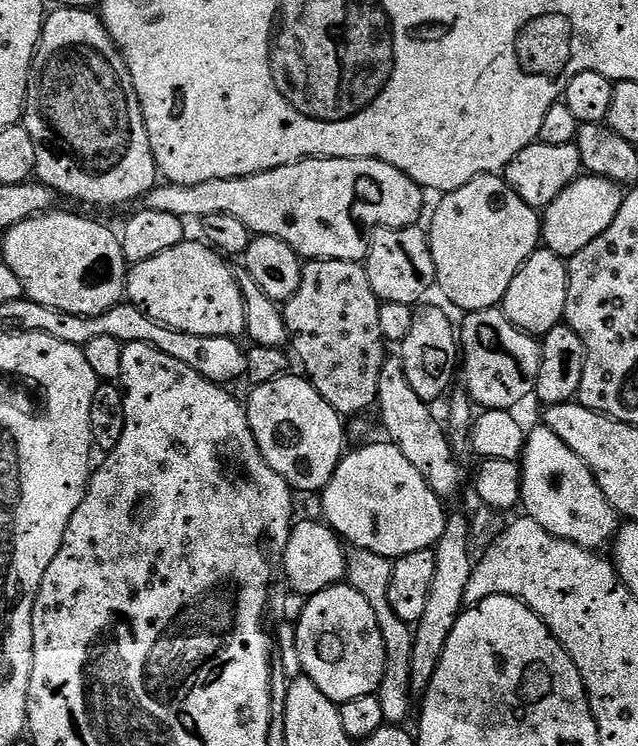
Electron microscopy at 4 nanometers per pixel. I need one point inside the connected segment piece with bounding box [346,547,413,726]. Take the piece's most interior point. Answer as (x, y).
(369, 573)

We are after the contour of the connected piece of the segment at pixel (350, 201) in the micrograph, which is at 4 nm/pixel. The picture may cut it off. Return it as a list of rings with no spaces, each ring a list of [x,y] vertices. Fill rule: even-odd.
[[[299,160],[297,164],[282,166],[262,174],[243,176],[242,178],[222,178],[214,182],[200,182],[198,186],[178,186],[177,184],[164,182],[143,197],[142,204],[143,207],[150,210],[162,210],[166,214],[174,214],[188,222],[191,222],[191,220],[203,222],[210,214],[230,214],[230,218],[238,218],[238,222],[246,225],[249,232],[257,236],[273,236],[282,242],[286,242],[286,246],[293,248],[305,261],[355,260],[360,262],[368,255],[368,235],[375,232],[377,228],[411,228],[419,221],[416,219],[424,212],[424,196],[426,197],[425,189],[419,188],[411,178],[402,174],[402,170],[398,170],[381,160]]]

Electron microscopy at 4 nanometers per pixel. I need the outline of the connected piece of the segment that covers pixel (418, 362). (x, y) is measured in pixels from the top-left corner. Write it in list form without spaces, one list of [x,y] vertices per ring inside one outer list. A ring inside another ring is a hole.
[[[423,308],[416,312],[414,326],[410,326],[410,334],[399,345],[398,355],[414,394],[429,402],[443,401],[453,387],[452,379],[458,376],[458,357],[461,355],[458,328],[442,309]]]

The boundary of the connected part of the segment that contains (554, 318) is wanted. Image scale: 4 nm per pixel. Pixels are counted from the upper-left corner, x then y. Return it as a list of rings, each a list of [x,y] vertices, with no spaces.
[[[541,246],[520,267],[518,274],[514,274],[514,282],[510,282],[510,290],[506,290],[504,295],[502,310],[515,328],[530,336],[543,338],[564,320],[567,289],[568,266],[565,257]]]

